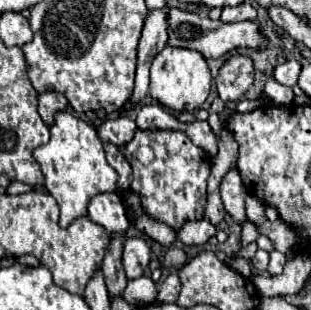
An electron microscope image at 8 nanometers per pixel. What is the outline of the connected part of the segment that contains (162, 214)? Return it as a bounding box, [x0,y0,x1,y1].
[123,130,211,230]

